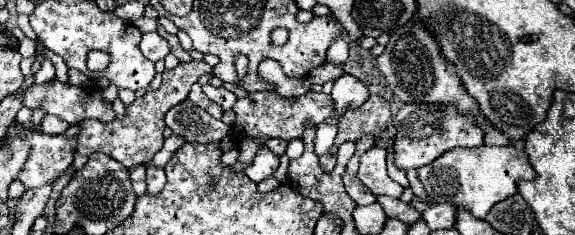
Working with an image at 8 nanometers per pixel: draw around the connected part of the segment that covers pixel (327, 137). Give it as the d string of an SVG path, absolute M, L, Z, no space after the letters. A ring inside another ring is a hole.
M336 119L324 121L316 127L316 135L314 135L314 151L318 155L324 155L328 151L328 147L332 147L336 137Z

